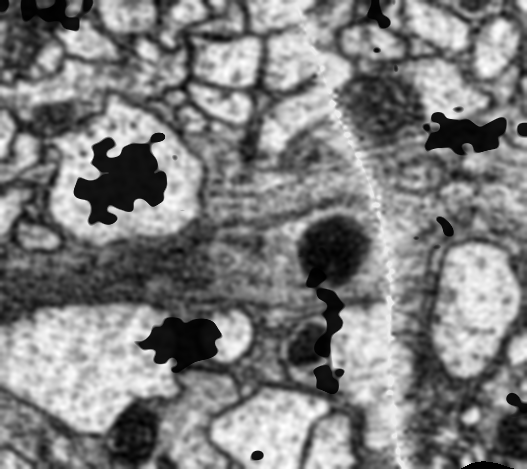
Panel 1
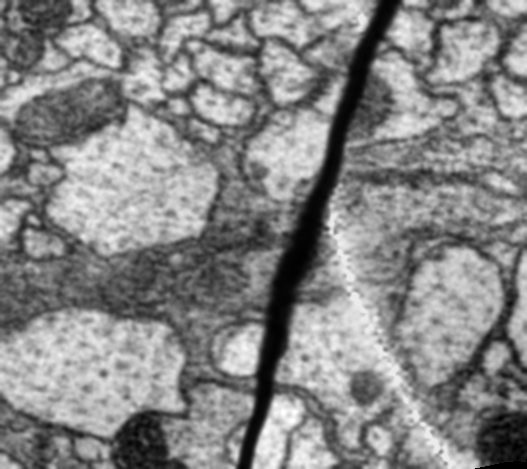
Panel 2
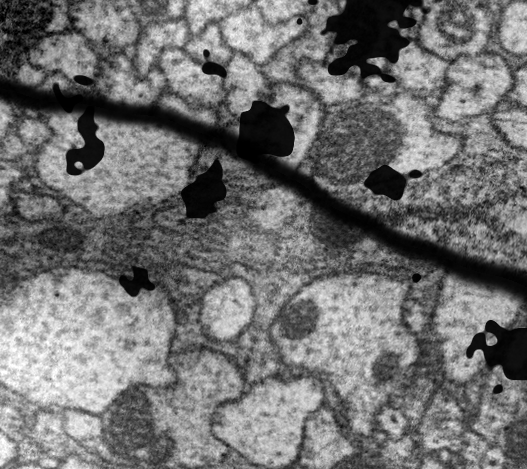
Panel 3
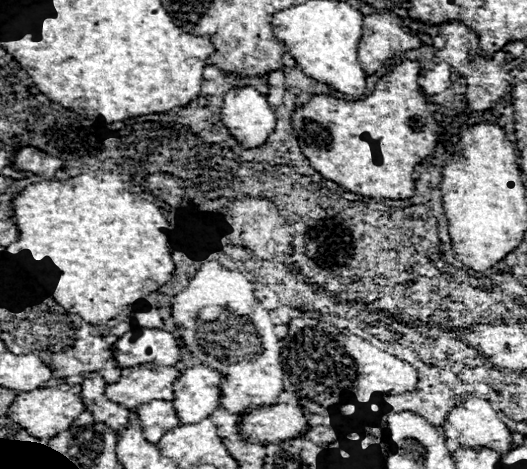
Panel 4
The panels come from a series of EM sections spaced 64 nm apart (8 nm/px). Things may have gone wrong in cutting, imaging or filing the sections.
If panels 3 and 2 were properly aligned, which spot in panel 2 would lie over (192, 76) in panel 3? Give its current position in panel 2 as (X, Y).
(217, 66)

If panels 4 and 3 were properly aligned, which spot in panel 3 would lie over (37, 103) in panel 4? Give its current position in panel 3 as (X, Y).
(19, 267)

